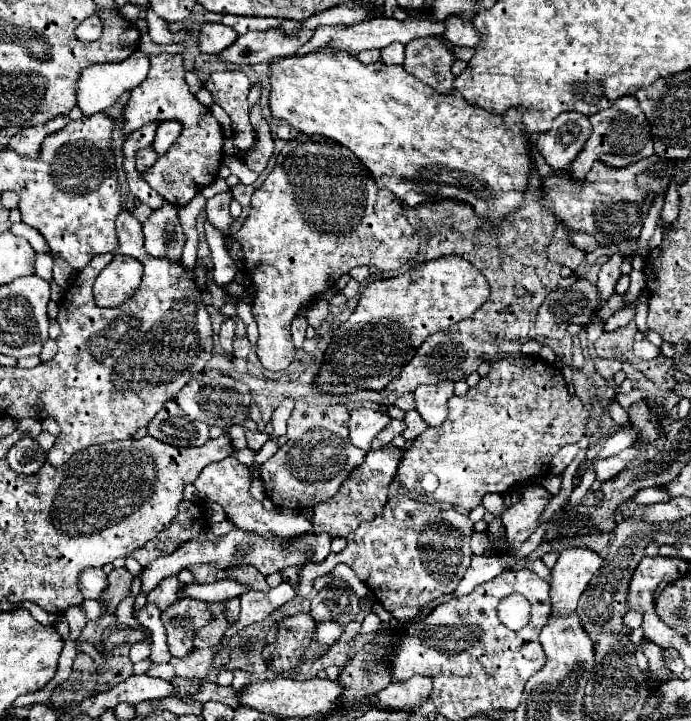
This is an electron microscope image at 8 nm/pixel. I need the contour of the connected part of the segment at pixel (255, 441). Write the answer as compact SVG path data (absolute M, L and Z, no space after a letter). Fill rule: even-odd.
M248 431L246 433L247 447L252 450L259 450L267 440L269 440L269 435L266 433L256 431Z

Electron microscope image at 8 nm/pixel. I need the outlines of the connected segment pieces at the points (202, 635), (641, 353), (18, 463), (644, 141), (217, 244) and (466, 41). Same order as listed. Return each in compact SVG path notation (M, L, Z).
M209 602L209 612L213 614L213 620L207 622L205 628L201 628L197 634L195 634L195 648L207 648L207 646L215 646L219 644L219 640L223 638L223 634L233 626L229 620L227 620L227 614L225 614L225 604L223 602Z
M643 338L641 342L635 342L635 356L641 360L653 360L659 352L659 346L653 346L647 338Z
M25 436L19 442L16 442L7 455L10 455L10 466L17 473L33 474L41 468L41 464L45 462L47 454L43 454L43 450L39 448L39 444Z
M621 96L613 102L611 108L601 110L597 114L591 114L593 132L587 140L585 148L577 156L577 160L569 166L569 172L575 178L585 178L585 174L591 170L595 160L601 160L609 166L629 166L641 158L647 158L653 154L653 140L649 134L649 124L645 114L641 112L641 106L637 104L635 96Z
M209 220L205 222L205 238L207 238L209 250L211 250L211 258L213 258L213 278L215 278L215 282L219 286L225 286L225 284L233 282L235 274L239 272L237 264L231 258L227 246L223 242L221 230L215 230L215 226Z
M447 16L447 20L445 20L445 38L451 44L457 44L461 47L473 48L479 42L479 34L473 28L473 24L459 18L459 16Z

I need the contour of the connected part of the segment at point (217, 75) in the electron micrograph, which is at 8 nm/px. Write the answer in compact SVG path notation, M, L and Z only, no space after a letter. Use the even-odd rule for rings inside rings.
M213 72L205 82L205 88L211 92L213 102L219 104L231 118L235 146L239 150L249 150L253 146L253 128L249 122L247 94L251 82L243 72Z

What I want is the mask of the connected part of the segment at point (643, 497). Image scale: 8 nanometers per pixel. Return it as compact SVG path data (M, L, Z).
M645 488L633 496L635 504L653 504L653 502L667 502L667 500L669 496L661 488Z

